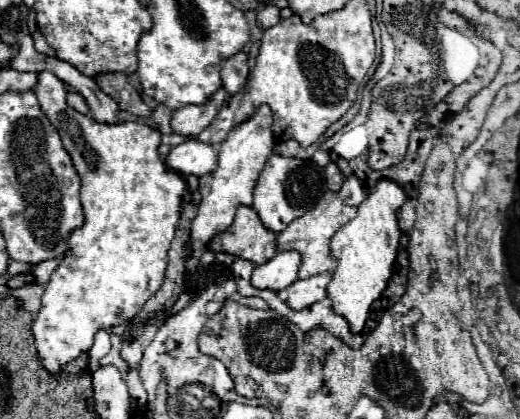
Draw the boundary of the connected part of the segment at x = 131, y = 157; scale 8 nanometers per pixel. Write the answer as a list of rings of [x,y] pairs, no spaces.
[[[51,72],[37,74],[35,94],[41,110],[59,130],[61,140],[75,162],[77,174],[81,176],[81,204],[85,212],[85,224],[67,240],[69,252],[53,272],[51,280],[45,284],[43,304],[33,320],[33,336],[39,358],[43,366],[55,374],[61,372],[67,362],[75,360],[93,346],[93,336],[97,330],[131,320],[161,286],[167,268],[167,252],[180,219],[185,180],[169,170],[161,160],[157,152],[161,144],[159,130],[139,122],[101,124],[87,114],[69,108],[65,102],[65,84]]]

